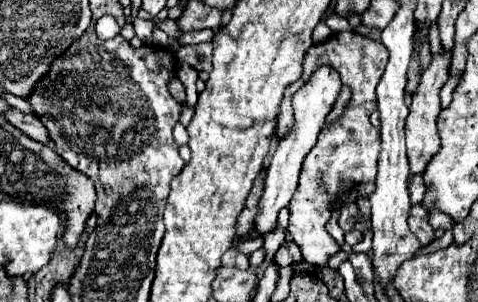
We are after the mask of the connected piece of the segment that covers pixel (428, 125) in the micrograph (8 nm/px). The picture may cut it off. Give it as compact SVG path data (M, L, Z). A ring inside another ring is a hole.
M443 51L443 55L433 55L433 63L421 73L421 83L413 93L413 101L409 105L411 113L405 123L405 133L407 133L407 157L411 165L411 175L423 173L427 163L433 159L437 149L441 147L439 143L439 133L437 133L437 115L441 113L441 101L439 101L439 91L443 83L449 77L449 63L451 63L451 53Z

